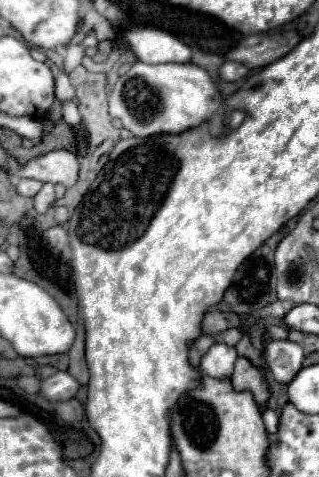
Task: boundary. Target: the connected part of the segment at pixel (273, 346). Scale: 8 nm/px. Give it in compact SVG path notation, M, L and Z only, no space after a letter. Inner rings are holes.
M263 332L265 342L265 360L269 370L277 382L291 382L295 374L303 368L303 348L291 340L271 340L267 332Z

